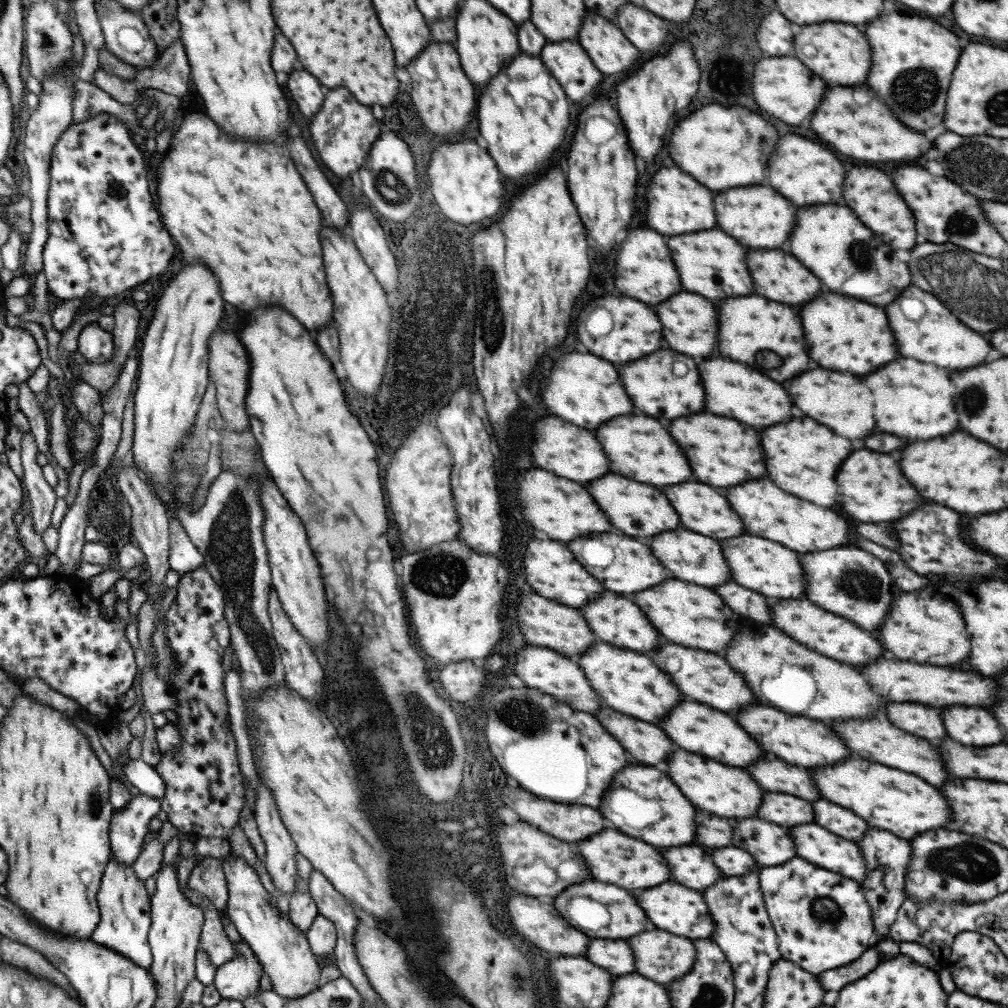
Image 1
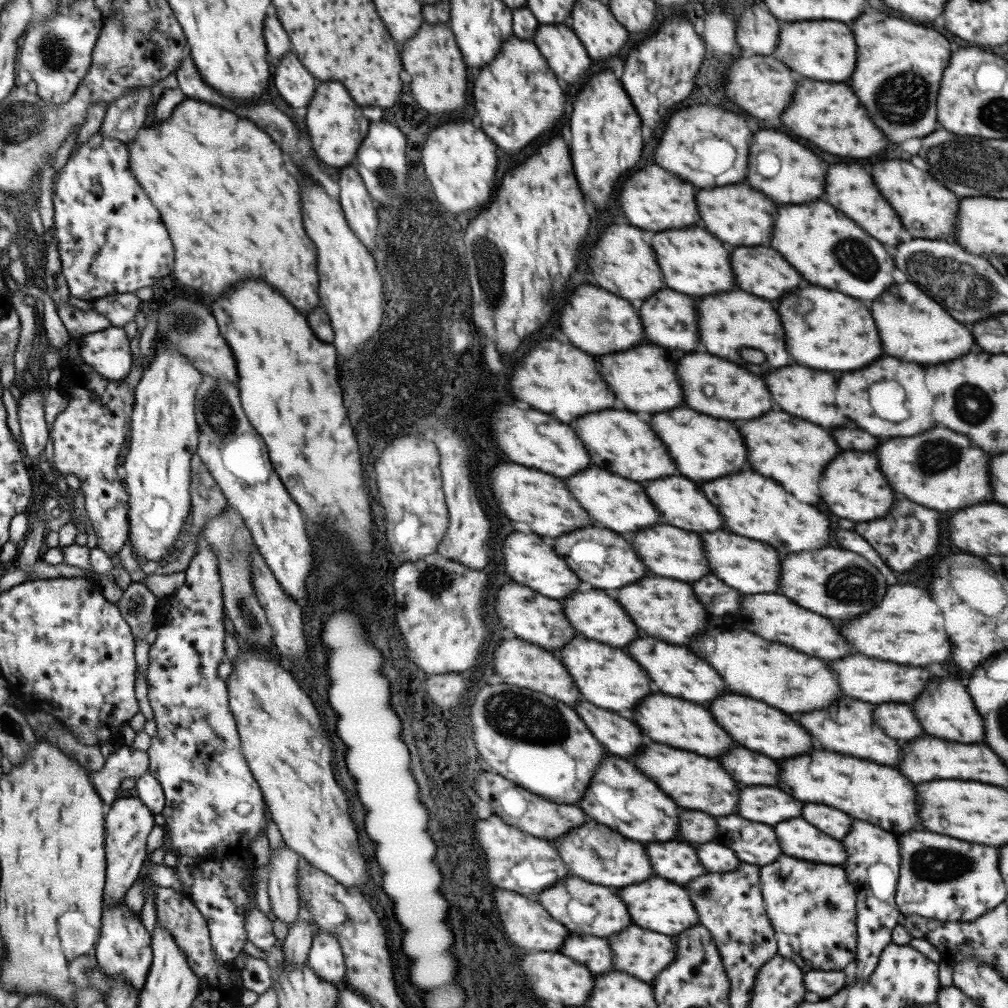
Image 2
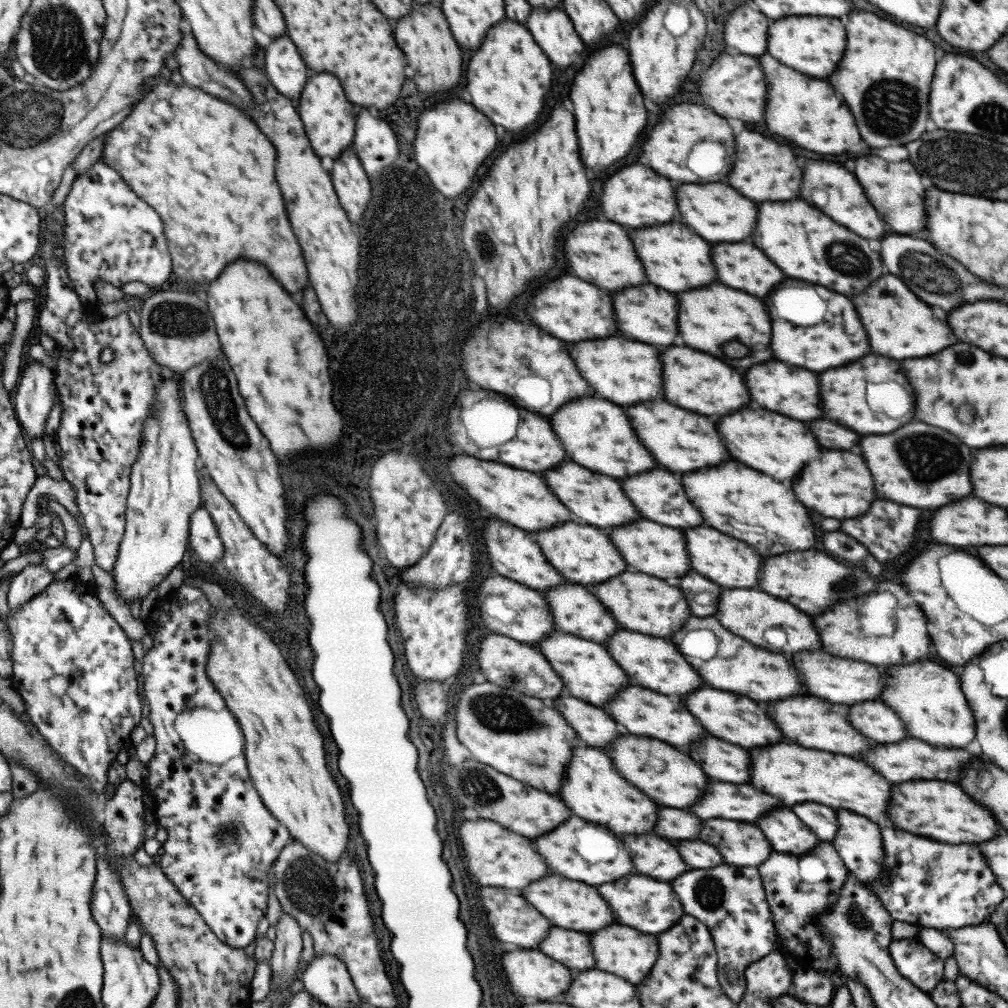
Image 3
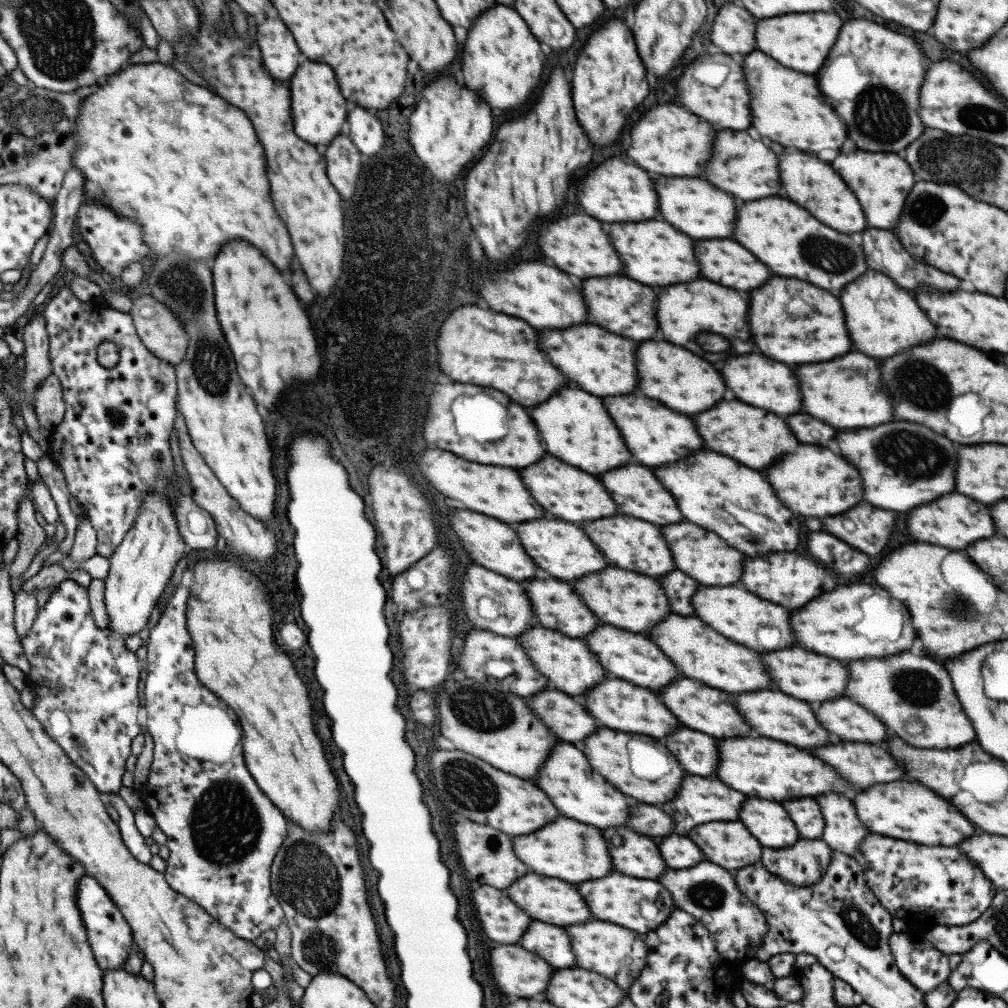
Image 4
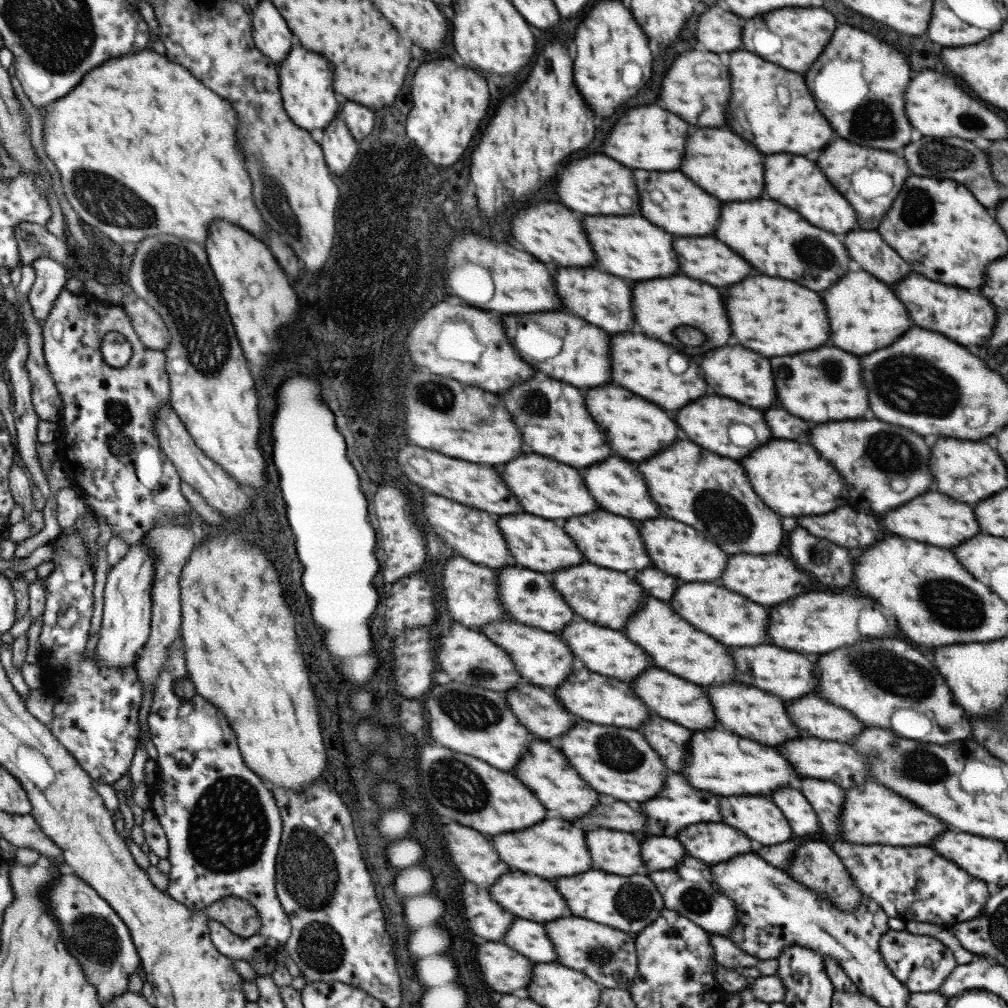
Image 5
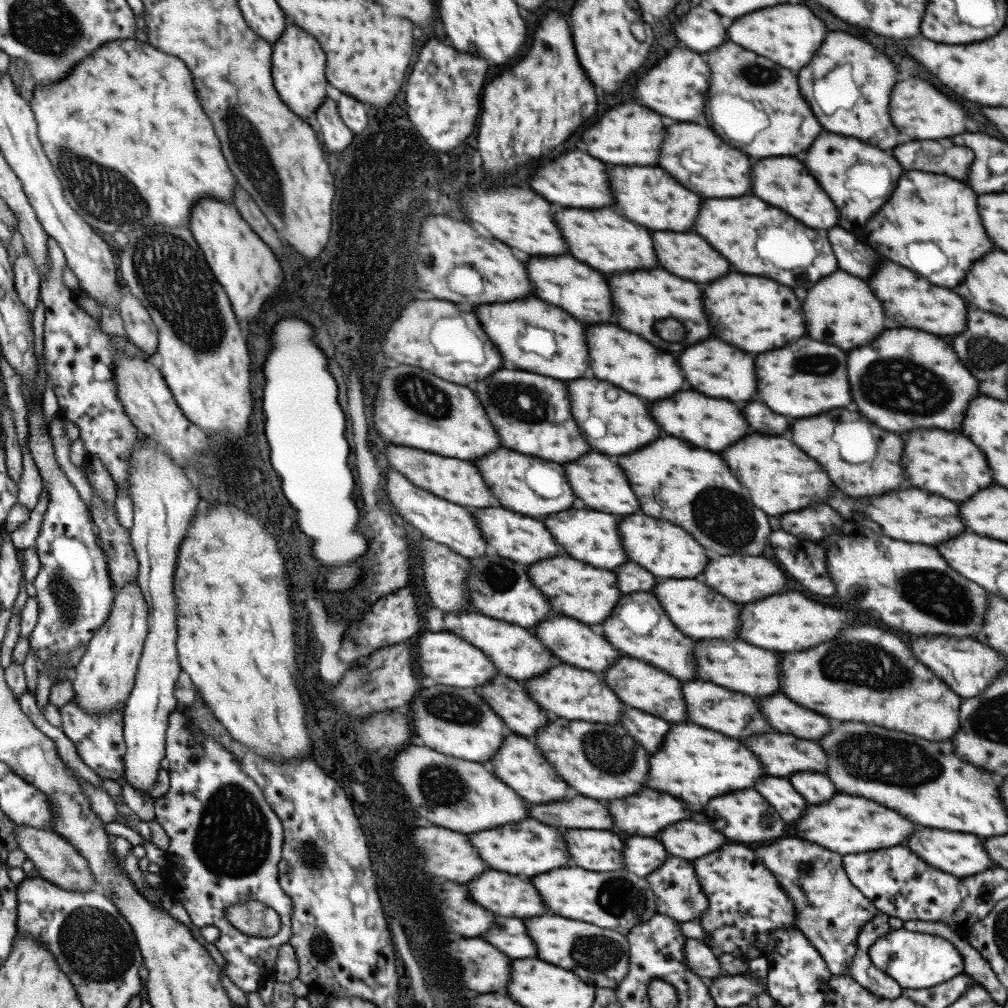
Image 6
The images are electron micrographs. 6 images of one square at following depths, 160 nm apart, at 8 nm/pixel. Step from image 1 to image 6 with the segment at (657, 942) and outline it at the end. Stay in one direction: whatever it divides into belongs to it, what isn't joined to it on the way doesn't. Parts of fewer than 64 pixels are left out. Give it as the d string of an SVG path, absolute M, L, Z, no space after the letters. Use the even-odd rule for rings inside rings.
M561 916L523 918L521 922L535 944L539 960L572 972L589 986L614 989L627 974L628 944L626 938L614 930Z

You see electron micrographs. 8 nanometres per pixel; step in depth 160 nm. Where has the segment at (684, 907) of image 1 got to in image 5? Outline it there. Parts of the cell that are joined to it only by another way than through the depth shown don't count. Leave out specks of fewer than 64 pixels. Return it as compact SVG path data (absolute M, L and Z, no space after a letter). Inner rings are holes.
M587 870L571 878L557 878L555 890L567 902L567 908L573 916L587 918L589 921L609 925L628 934L636 934L644 926L649 926L659 911L664 908L662 896L648 876L615 876L601 870Z

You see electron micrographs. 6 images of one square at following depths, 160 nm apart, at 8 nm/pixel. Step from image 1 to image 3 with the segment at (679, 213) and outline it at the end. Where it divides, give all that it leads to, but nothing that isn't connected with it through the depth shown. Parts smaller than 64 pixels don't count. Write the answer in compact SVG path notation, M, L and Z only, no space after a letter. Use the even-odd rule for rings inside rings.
M631 164L627 168L617 170L613 176L609 176L601 186L599 206L607 220L625 224L631 228L665 224L665 222L671 222L677 214L671 182L667 178L657 176L651 168L645 168L641 164Z

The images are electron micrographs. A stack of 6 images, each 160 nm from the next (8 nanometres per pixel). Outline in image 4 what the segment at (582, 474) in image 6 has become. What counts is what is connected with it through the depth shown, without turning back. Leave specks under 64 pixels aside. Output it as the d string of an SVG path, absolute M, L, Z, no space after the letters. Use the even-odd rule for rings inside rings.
M619 466L615 470L609 470L605 474L601 474L601 482L603 486L607 486L607 494L611 494L617 510L621 514L651 522L651 524L675 524L681 522L681 514L673 502L673 498L669 496L669 492L657 482L657 478L651 474L651 470L643 468L643 466Z

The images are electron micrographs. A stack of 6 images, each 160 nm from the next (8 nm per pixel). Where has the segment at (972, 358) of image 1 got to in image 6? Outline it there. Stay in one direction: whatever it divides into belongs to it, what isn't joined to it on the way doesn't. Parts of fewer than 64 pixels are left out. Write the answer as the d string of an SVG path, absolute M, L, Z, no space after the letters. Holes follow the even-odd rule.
M833 272L827 278L821 278L811 290L805 292L801 300L801 310L807 326L807 334L817 342L827 342L839 346L841 350L857 348L871 342L883 330L883 308L881 302L871 294L869 286L847 272Z

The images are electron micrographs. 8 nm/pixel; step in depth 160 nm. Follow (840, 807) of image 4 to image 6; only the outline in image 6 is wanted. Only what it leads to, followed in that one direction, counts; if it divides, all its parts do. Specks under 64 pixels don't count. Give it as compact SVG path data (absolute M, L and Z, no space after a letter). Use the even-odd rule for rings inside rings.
M799 772L799 774L793 774L789 782L795 788L795 792L801 794L803 800L809 804L825 802L835 794L833 783L825 773Z

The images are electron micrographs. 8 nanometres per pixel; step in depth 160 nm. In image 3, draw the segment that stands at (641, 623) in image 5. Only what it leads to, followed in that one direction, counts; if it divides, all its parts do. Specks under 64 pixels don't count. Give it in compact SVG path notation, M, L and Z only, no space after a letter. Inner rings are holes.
M713 616L707 618L687 618L687 622L683 624L683 630L677 630L671 636L671 642L679 644L681 638L685 636L685 632L689 630L711 630L717 638L717 654L715 658L709 660L695 660L689 662L691 668L701 676L703 682L707 682L709 686L717 688L717 690L725 690L725 692L735 692L735 694L743 694L751 700L759 700L759 702L771 702L771 700L781 700L787 696L795 696L795 694L803 694L801 686L799 686L799 674L793 670L793 666L781 656L779 650L773 652L765 652L761 648L755 648L750 642L741 640L739 636L727 632L725 628L719 626L719 622Z

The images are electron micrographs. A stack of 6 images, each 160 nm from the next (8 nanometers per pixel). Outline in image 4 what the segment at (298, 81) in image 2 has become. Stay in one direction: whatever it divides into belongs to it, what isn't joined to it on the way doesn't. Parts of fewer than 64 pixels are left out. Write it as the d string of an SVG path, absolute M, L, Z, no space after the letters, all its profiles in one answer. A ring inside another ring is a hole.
M265 18L259 26L259 46L267 70L288 87L297 64L301 62L301 52L297 50L289 30L277 18Z

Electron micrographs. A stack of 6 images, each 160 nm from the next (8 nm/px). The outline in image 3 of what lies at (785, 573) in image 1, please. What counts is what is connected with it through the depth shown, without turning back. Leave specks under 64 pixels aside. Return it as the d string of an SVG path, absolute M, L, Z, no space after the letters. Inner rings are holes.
M707 526L683 530L683 538L687 542L691 570L695 570L697 574L701 574L703 578L707 578L723 588L751 588L751 586L755 586L761 558L757 556L757 552L751 546L747 546L735 538L729 538L713 528L707 528Z

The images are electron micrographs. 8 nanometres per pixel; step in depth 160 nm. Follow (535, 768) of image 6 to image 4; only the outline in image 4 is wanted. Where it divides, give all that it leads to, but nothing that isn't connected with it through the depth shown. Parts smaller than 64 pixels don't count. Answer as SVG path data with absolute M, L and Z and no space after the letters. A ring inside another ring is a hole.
M557 744L553 750L548 754L548 758L545 764L538 769L534 782L537 782L537 786L545 792L547 798L561 816L565 818L572 818L577 822L583 822L583 824L589 824L589 826L597 826L597 828L609 828L611 824L613 826L625 825L627 820L627 804L625 804L625 796L619 794L615 788L611 788L599 774L595 774L587 760L583 758L583 754L571 746L571 744Z

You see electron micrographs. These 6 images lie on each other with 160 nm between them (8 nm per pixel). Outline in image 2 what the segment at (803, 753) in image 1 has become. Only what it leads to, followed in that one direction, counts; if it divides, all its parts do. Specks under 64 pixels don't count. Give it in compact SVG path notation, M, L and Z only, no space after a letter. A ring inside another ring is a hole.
M723 694L715 698L715 702L709 702L707 706L711 710L711 716L719 726L739 744L753 752L765 754L769 758L791 758L803 752L811 750L811 738L803 732L799 724L795 724L791 718L781 714L775 708L769 708L763 702L737 696L737 694Z

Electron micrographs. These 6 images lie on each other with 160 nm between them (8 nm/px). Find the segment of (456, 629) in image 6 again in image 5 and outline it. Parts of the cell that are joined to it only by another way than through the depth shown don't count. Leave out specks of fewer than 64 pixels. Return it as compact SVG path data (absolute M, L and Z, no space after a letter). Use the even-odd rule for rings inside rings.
M493 622L493 624L481 625L479 632L485 634L487 638L491 638L491 642L495 642L495 646L503 648L507 652L507 656L511 658L515 670L521 674L521 678L525 678L531 684L555 688L571 672L573 656L567 650L567 646L553 634L547 634L543 630L535 630L529 626L513 624L513 622Z

